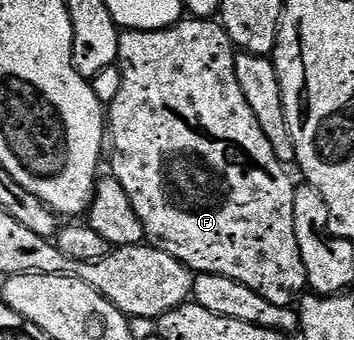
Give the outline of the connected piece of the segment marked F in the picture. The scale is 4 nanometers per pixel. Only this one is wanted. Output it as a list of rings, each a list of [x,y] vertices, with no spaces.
[[[184,19],[169,29],[124,32],[119,38],[117,62],[123,71],[121,92],[109,106],[109,141],[110,144],[111,141],[115,144],[110,172],[121,183],[121,187],[125,187],[125,195],[129,195],[133,211],[137,211],[137,219],[141,219],[143,236],[155,248],[173,255],[173,259],[177,259],[196,274],[225,275],[257,291],[257,295],[269,299],[269,303],[291,307],[304,296],[308,288],[305,263],[301,259],[301,251],[297,245],[297,231],[293,223],[293,199],[297,185],[296,182],[291,182],[290,175],[283,170],[286,169],[284,162],[277,159],[269,139],[265,139],[265,131],[261,131],[261,123],[257,123],[257,115],[253,115],[253,107],[249,107],[249,99],[245,99],[245,91],[241,91],[241,83],[237,83],[236,52],[230,35],[215,19]]]

